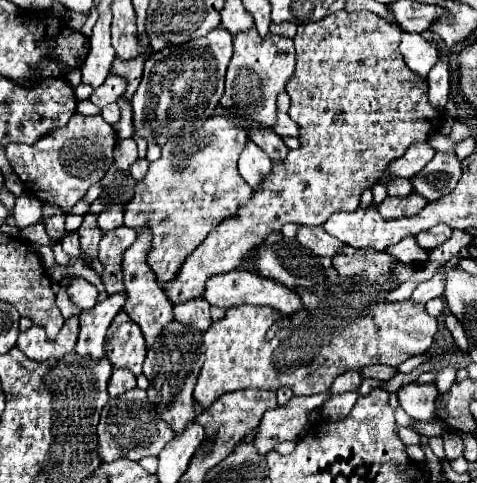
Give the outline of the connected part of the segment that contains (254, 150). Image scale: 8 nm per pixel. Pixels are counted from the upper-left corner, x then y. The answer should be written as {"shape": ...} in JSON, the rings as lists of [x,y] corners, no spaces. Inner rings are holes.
{"shape":[[[248,140],[244,152],[240,154],[238,168],[240,168],[240,176],[250,184],[250,188],[258,190],[262,180],[272,170],[272,160],[268,158],[268,154],[264,150],[260,150],[254,142]]]}

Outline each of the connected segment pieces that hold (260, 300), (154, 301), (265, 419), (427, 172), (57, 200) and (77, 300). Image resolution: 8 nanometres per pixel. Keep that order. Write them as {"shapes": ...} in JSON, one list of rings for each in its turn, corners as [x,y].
{"shapes":[[[[236,268],[232,272],[228,272],[228,274],[222,274],[222,276],[212,276],[206,282],[204,298],[210,304],[220,306],[224,310],[232,308],[232,306],[242,306],[242,304],[254,304],[254,306],[268,306],[268,308],[274,308],[280,314],[288,314],[290,316],[296,310],[300,312],[300,308],[304,308],[302,298],[296,292],[292,292],[290,288],[284,288],[282,284],[276,284],[276,280],[268,280],[268,278],[262,278],[262,276],[250,274],[244,268]]],[[[144,232],[144,234],[138,234],[136,242],[124,252],[124,284],[126,284],[124,310],[142,328],[148,348],[152,348],[152,344],[156,342],[160,332],[172,322],[174,316],[172,316],[172,302],[166,298],[162,288],[158,286],[158,280],[156,280],[154,272],[146,264],[148,250],[150,250],[150,236]]],[[[328,392],[312,394],[312,396],[294,396],[290,404],[268,410],[262,416],[260,428],[256,428],[256,434],[252,440],[260,456],[266,456],[280,442],[286,442],[286,440],[298,442],[308,428],[308,412],[314,408],[320,408],[328,398],[330,398]]],[[[434,154],[434,158],[412,176],[412,186],[432,202],[454,190],[460,170],[460,162],[454,154]]],[[[74,114],[64,128],[46,134],[36,144],[10,144],[6,158],[22,180],[26,190],[48,204],[58,204],[68,212],[86,190],[96,184],[112,164],[112,150],[116,144],[114,128],[102,116]]],[[[68,276],[68,278],[64,278],[64,280],[68,280],[66,292],[68,292],[70,300],[72,300],[76,306],[80,306],[82,310],[94,308],[98,290],[96,290],[88,280],[84,280],[84,278],[80,278],[80,276]]]]}

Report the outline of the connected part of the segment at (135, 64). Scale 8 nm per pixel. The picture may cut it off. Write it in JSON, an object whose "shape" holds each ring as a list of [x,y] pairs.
{"shape":[[[148,52],[136,56],[136,60],[118,60],[118,56],[116,56],[114,62],[112,62],[110,72],[126,80],[126,92],[124,92],[122,98],[126,98],[128,102],[132,100],[132,92],[136,92],[136,88],[138,88],[138,84],[140,84],[140,72],[142,72],[144,60],[146,60],[148,56],[150,56]]]}

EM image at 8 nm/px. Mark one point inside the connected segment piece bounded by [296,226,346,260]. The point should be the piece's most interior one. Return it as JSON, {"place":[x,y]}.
{"place":[321,243]}

